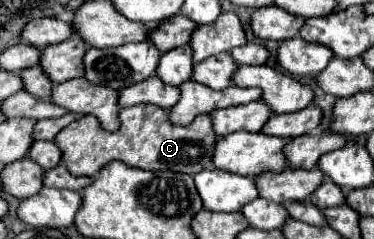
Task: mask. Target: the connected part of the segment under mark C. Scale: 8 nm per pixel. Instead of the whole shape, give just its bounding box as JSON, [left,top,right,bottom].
[55,105,217,177]

